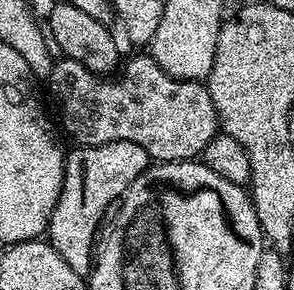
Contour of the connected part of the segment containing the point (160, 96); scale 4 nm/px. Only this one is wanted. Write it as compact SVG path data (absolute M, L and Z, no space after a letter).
M149 54L134 55L121 64L120 70L107 77L92 73L75 59L59 58L48 76L50 95L58 106L62 127L79 147L108 145L116 141L132 141L145 149L151 160L160 163L194 161L205 152L208 144L220 134L218 114L212 105L205 82L197 79L174 79L156 65Z

